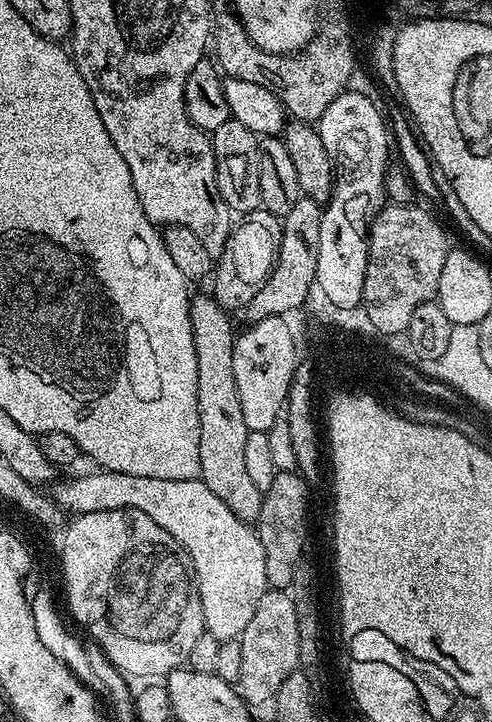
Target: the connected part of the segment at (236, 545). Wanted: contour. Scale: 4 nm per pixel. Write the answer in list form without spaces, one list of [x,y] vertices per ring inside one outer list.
[[[95,470],[96,472],[88,472],[85,476],[76,476],[73,480],[68,480],[65,484],[57,483],[56,496],[54,500],[61,509],[64,508],[71,514],[94,514],[102,510],[122,510],[123,508],[133,508],[134,510],[142,510],[142,514],[147,514],[150,518],[154,518],[154,522],[158,522],[158,526],[162,526],[162,530],[166,530],[166,534],[170,534],[173,538],[184,547],[186,554],[190,558],[190,562],[194,566],[194,574],[196,575],[196,585],[198,586],[198,594],[202,602],[202,614],[204,615],[204,631],[214,634],[214,638],[221,640],[235,640],[242,634],[242,630],[246,630],[246,626],[250,622],[250,618],[254,618],[254,610],[258,610],[258,602],[262,602],[265,592],[269,591],[268,579],[266,578],[266,554],[262,550],[262,542],[253,525],[247,524],[242,518],[238,518],[234,514],[234,510],[230,510],[230,506],[226,506],[226,502],[222,502],[222,498],[218,498],[218,494],[214,494],[214,490],[210,490],[205,486],[203,480],[197,478],[194,480],[167,480],[166,478],[142,478],[134,474],[122,474],[121,472],[109,472],[107,470]]]

